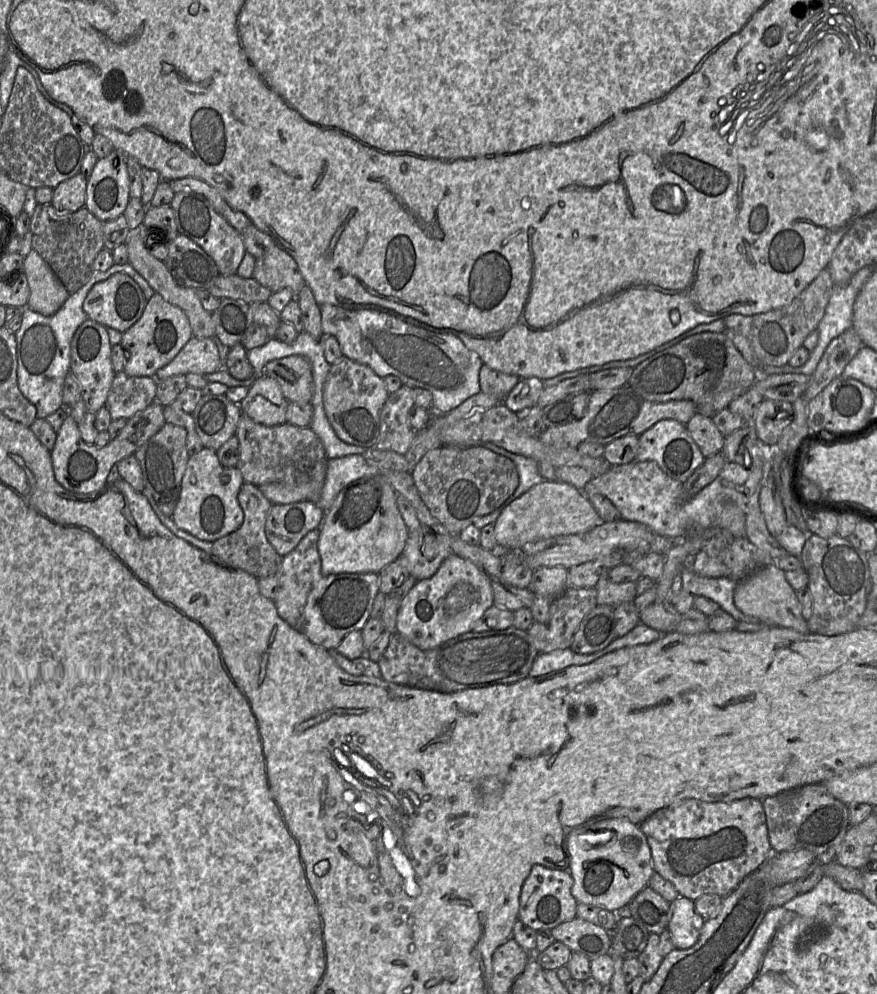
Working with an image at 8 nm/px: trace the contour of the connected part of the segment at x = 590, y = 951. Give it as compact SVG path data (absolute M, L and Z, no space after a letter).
M576 917L569 922L561 923L550 931L556 941L565 944L572 952L583 954L590 961L610 952L611 933L582 918Z

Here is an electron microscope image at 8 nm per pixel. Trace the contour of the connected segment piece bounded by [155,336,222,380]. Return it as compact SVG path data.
M192 338L175 358L157 370L156 380L188 373L209 375L222 369L218 341L215 338Z

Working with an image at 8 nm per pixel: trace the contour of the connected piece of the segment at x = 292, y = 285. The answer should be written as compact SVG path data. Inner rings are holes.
M274 245L262 257L255 260L253 279L262 286L270 289L273 293L282 289L290 289L297 299L298 292L306 285L306 282L299 271L296 261L290 254L285 252L281 247Z

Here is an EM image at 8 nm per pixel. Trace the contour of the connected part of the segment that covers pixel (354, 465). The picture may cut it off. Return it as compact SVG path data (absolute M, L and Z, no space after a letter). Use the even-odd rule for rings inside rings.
M359 454L328 460L326 481L317 504L326 512L341 490L360 478L378 473L379 470Z

